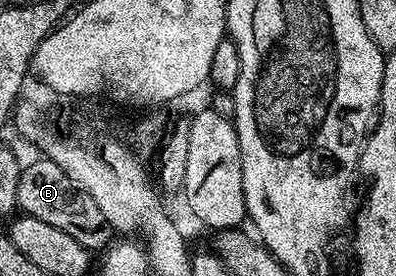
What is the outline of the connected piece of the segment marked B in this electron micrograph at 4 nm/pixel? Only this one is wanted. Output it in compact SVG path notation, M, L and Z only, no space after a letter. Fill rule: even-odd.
M46 158L27 165L20 171L18 180L18 207L37 220L68 233L77 240L84 249L99 252L106 249L113 240L113 231L101 208L94 203L90 195L77 180L72 180L69 174L57 164Z

